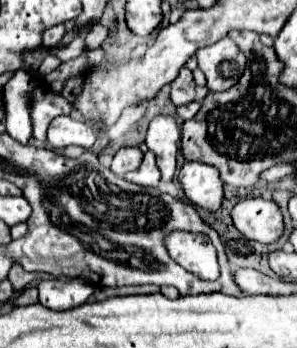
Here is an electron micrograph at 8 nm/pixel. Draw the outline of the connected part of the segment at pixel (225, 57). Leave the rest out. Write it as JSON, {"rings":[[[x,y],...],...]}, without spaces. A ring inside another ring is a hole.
{"rings":[[[229,37],[201,47],[197,51],[197,59],[211,91],[227,91],[239,81],[241,73],[245,71],[245,57]]]}

